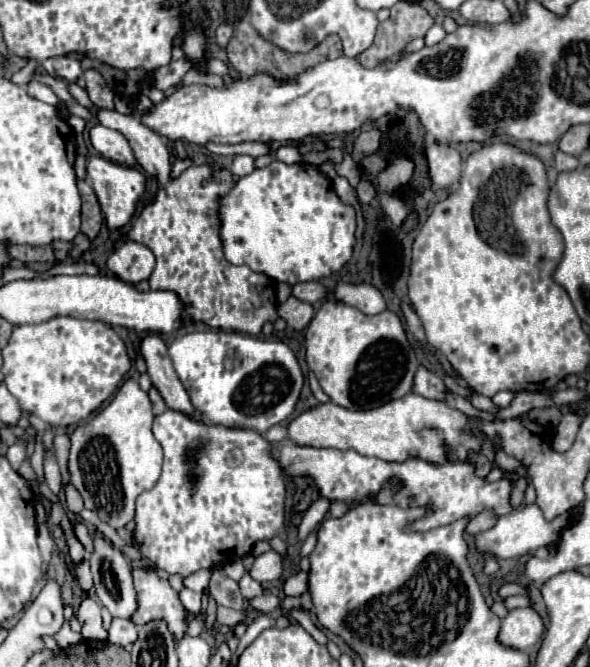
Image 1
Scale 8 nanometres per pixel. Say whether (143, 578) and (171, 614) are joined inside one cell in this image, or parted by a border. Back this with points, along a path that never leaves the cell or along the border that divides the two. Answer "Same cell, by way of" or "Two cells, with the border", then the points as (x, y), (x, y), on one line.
Same cell, by way of (167, 605)

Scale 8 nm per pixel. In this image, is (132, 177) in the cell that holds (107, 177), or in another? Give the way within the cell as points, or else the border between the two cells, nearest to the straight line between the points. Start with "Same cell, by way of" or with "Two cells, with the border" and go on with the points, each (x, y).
Same cell, by way of (120, 174)

